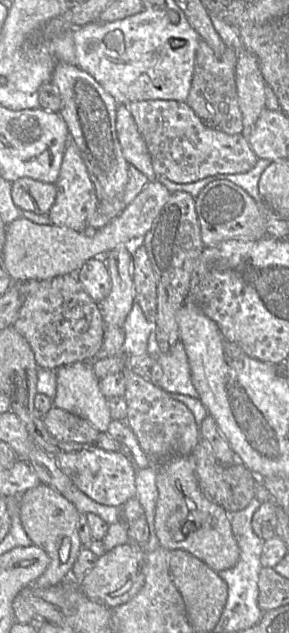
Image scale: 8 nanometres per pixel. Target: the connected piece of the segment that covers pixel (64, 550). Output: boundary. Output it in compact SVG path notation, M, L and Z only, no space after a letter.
M38 484L20 495L22 526L32 543L46 552L50 559L46 571L32 587L48 588L61 584L71 575L73 564L83 548L77 532L79 512L64 496L46 484Z

